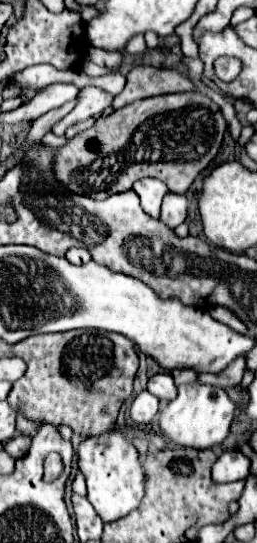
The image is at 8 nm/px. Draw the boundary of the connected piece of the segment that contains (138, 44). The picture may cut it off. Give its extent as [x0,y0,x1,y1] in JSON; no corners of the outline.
[125,34,146,55]

